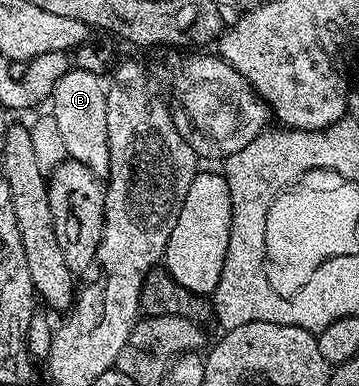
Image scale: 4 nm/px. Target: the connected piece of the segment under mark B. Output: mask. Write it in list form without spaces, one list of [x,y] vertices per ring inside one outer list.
[[[69,70],[52,89],[49,106],[51,105],[52,109],[55,110],[53,118],[57,125],[57,133],[61,133],[61,141],[65,141],[68,156],[88,167],[95,175],[106,177],[109,173],[109,129],[105,125],[107,83],[104,80],[99,80],[99,77],[94,71]]]

